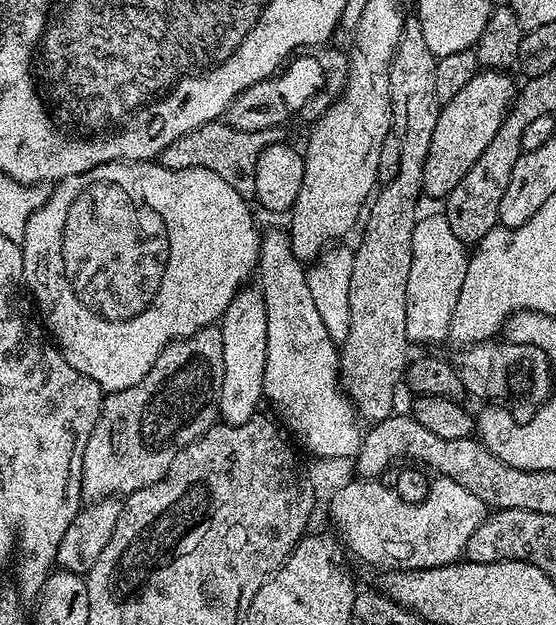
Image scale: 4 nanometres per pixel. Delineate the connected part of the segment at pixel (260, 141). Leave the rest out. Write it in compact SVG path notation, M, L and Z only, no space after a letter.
M214 122L204 124L187 134L183 134L167 150L163 150L159 157L159 163L164 168L175 170L187 170L188 168L206 168L211 174L219 174L235 194L252 201L255 192L255 164L259 159L260 152L269 144L279 140L278 133L270 130L268 132L248 132L247 130L235 130L227 123Z

